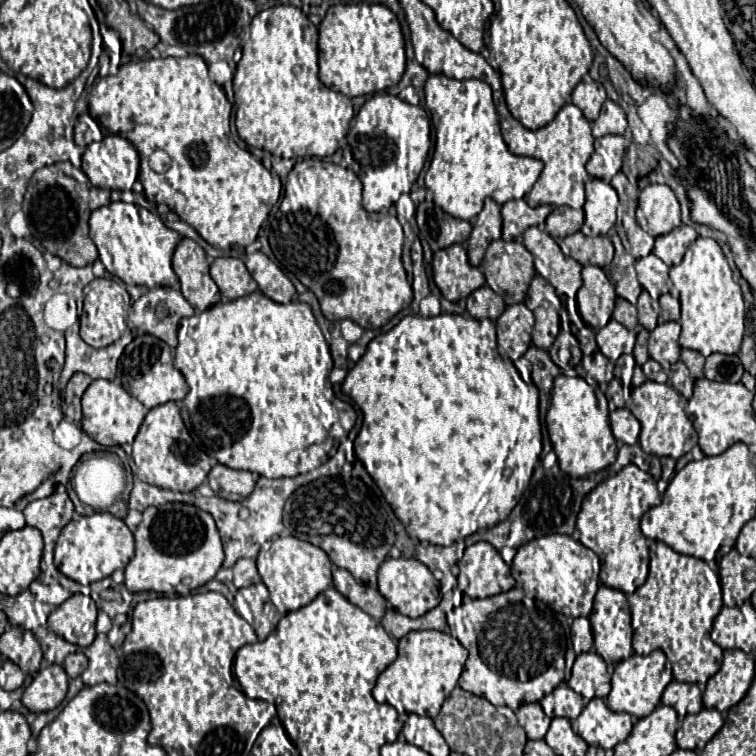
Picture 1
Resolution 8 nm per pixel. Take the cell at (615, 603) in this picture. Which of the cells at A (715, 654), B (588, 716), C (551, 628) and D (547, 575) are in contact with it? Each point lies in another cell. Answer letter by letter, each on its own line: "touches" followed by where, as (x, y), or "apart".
A: touches (630, 624)
B: apart
C: apart
D: touches (593, 601)

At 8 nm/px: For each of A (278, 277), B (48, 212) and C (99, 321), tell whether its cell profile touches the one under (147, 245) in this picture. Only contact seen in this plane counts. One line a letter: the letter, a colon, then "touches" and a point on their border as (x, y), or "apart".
A: apart
B: touches (88, 228)
C: touches (117, 278)

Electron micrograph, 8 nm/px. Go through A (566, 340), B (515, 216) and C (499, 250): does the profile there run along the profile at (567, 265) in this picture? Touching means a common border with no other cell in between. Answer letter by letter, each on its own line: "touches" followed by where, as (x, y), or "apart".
A: touches (568, 316)
B: touches (529, 227)
C: touches (531, 255)

